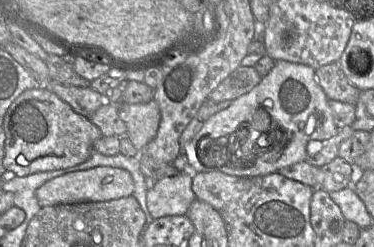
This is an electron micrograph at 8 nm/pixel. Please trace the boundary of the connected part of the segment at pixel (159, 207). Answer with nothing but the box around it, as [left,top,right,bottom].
[147,171,195,219]

